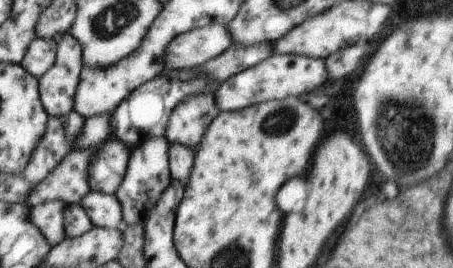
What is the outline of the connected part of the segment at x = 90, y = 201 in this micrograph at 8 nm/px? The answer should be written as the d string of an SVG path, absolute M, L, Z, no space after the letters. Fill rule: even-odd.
M89 191L79 203L93 226L108 229L123 226L121 203L115 195Z

